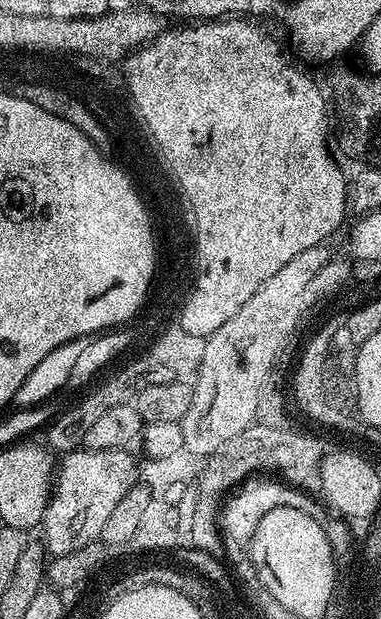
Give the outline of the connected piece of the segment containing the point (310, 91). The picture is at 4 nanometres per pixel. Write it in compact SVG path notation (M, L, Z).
M223 17L221 19L212 19L209 21L194 21L189 25L174 25L174 28L163 30L158 38L154 39L154 44L150 50L144 51L130 63L130 86L134 90L134 98L138 100L138 105L142 108L142 113L146 117L146 121L150 123L151 131L158 136L158 141L162 145L162 149L166 152L166 158L170 159L170 164L177 171L178 177L182 181L182 185L186 188L186 193L190 195L190 200L194 204L195 214L198 215L199 239L201 240L201 279L198 279L197 291L194 291L193 299L190 299L190 304L186 307L186 315L190 313L190 321L206 321L206 315L226 315L228 320L235 315L244 305L244 301L248 301L248 297L252 297L252 293L256 293L256 289L260 289L260 285L264 285L264 281L268 281L268 277L275 275L279 269L284 269L284 265L288 265L288 261L292 261L292 257L296 257L296 253L304 253L304 249L312 249L312 245L320 245L322 241L328 239L329 235L338 230L340 225L340 217L348 214L348 175L338 168L336 160L330 156L330 147L326 144L326 138L330 135L330 119L326 116L326 103L328 107L328 99L322 96L322 91L301 71L298 67L293 67L286 60L286 55L282 52L282 47L265 31L262 27L257 27L256 24L250 23L246 17Z

